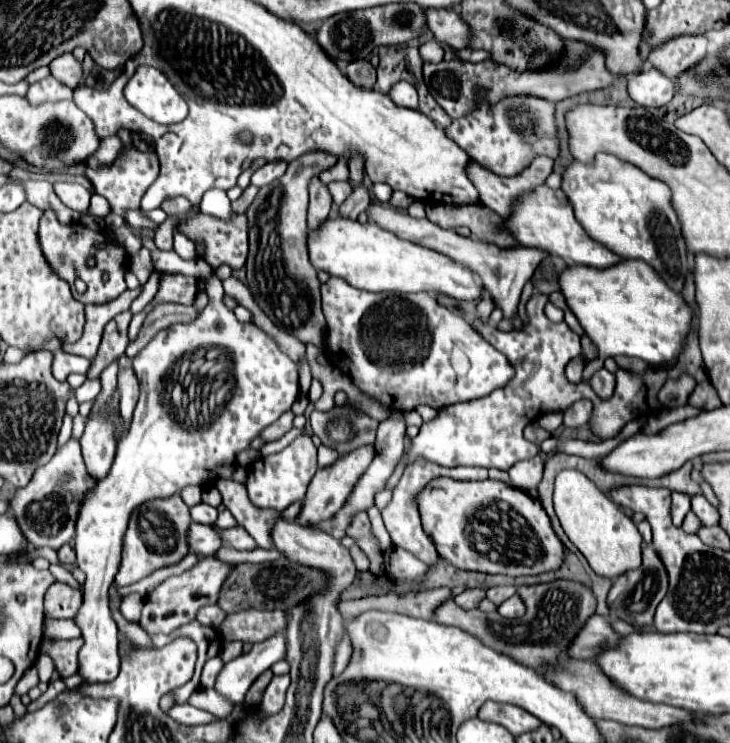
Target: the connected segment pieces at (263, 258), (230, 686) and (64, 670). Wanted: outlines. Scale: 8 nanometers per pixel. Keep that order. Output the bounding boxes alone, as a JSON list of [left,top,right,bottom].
[[245,152,337,352],[215,632,287,704],[41,640,83,678]]

